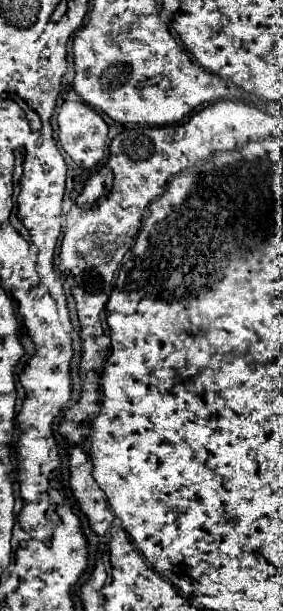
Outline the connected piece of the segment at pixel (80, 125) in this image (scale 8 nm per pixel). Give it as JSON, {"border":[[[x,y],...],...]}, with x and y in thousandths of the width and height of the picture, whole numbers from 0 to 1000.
{"border":[[[233,165],[205,182],[205,234],[283,273],[332,273],[367,257],[382,205],[304,169]]]}

